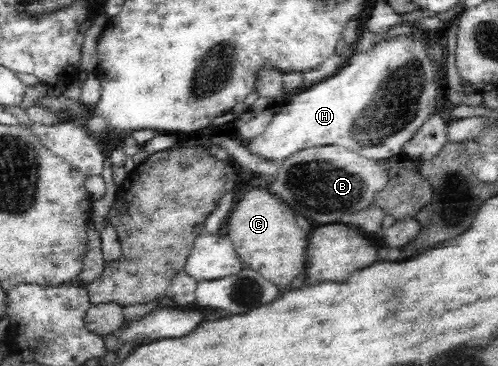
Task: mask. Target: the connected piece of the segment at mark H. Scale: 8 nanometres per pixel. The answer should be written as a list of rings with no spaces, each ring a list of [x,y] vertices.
[[[419,25],[410,27],[411,32],[406,35],[392,36],[389,34],[380,37],[378,43],[375,43],[369,51],[353,51],[353,55],[343,65],[343,69],[335,71],[331,77],[313,84],[309,89],[305,89],[305,91],[300,89],[295,92],[290,92],[288,96],[286,96],[287,105],[283,103],[279,104],[278,112],[275,114],[275,117],[273,117],[273,121],[269,123],[266,131],[256,139],[249,140],[247,147],[249,147],[253,153],[261,155],[261,157],[269,157],[269,159],[277,159],[277,161],[283,161],[283,159],[289,157],[289,155],[293,155],[295,151],[320,146],[342,146],[372,160],[389,159],[389,157],[393,157],[393,155],[401,154],[403,152],[403,145],[413,138],[413,135],[425,124],[425,121],[429,119],[431,115],[437,113],[437,95],[442,94],[440,78],[437,73],[439,69],[428,56],[427,43],[424,43],[423,40],[424,31]]]

